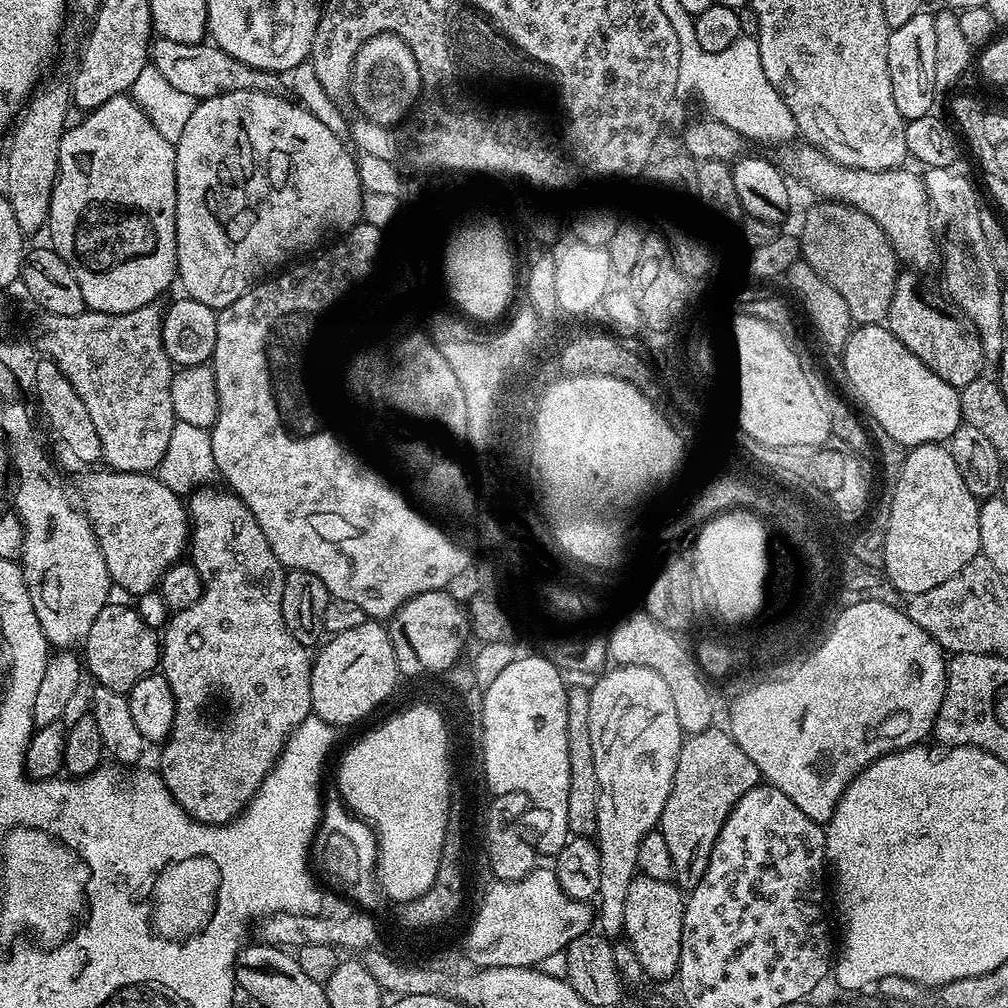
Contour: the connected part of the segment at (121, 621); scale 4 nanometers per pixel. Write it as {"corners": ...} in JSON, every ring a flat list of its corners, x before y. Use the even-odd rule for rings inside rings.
{"corners":[[105,604,94,618,89,633,82,643,83,663,86,672,96,679,95,683,111,691,127,693,143,676,149,675,158,664,158,636,153,625,136,613,135,607],[88,663,88,664,87,664]]}

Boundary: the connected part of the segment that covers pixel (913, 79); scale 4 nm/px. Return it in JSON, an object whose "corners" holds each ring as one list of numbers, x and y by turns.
{"corners":[[922,10,910,18,903,26,891,29,888,34,888,57,890,58,890,82,894,86,894,102,898,106,898,114,907,122,929,115,936,104,938,89,936,86,936,67,938,53,936,35,934,34,934,15,931,11]]}

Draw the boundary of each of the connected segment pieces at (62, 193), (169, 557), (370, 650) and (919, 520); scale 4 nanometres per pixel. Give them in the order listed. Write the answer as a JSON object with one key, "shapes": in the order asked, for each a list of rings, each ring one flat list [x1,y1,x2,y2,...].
{"shapes":[[[131,95,115,96,102,106,91,109,87,113,85,120,80,120,76,125,69,127,64,132,60,145,58,146,59,172,53,182,53,192,50,198,49,212,46,223,46,233,52,241,50,247,53,252,57,252,70,266,78,286,82,290,82,298,85,305,93,312,105,312,106,314,126,314,130,310,138,310,142,306,158,300,171,284,177,279,176,270,176,150,173,144,166,142,162,134,150,122,148,115,137,106]],[[84,470,73,482,75,503,96,535,113,585,124,587,133,598,139,598,153,591,160,577,181,563,180,555,185,555,190,544,188,509,181,493,170,490,155,475,96,471,100,470]],[[371,618,365,619,364,623,354,626,354,630,344,630,342,634,331,637,327,641,329,644,321,650,320,653,315,653,314,659,312,660,312,677,310,678,310,698,312,699,312,712,314,713,315,719,326,722,333,726,339,726,339,724,356,724,359,720,364,720,368,715,371,714,375,708,380,708,388,699,392,696,392,691,396,688,396,679,401,679,402,673,399,668,396,667,396,655,392,649,392,637,389,629,385,627,383,623,377,622]],[[943,443,939,444,919,444,916,448,907,449,904,465,898,474,896,483,891,485,892,505,886,508,888,514,888,525,885,526,885,546,888,548,887,566,892,578,896,580,895,586,900,586,900,591,904,592,905,597,911,598,934,590,934,586,942,586,942,582,946,582,946,578,954,578,954,574,958,574,958,570,962,570,962,566,966,566,966,562,970,562,974,557,981,555,979,544,979,512,981,501,976,499,974,494,970,494,970,490,966,490,966,482,962,482,962,473,958,471,958,466,954,463,954,458,948,453,947,447]]]}

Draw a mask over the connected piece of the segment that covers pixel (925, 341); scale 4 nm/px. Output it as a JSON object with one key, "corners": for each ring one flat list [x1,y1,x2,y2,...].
{"corners":[[904,271,896,277,895,296,888,311,887,328,892,331,894,338,898,338,898,342,902,342,902,346,906,346,906,350,914,353,930,370,934,370,938,378,953,384,957,390,965,388,985,371,986,357,976,329,963,315,947,316,942,309,927,304,916,289,917,273]]}

